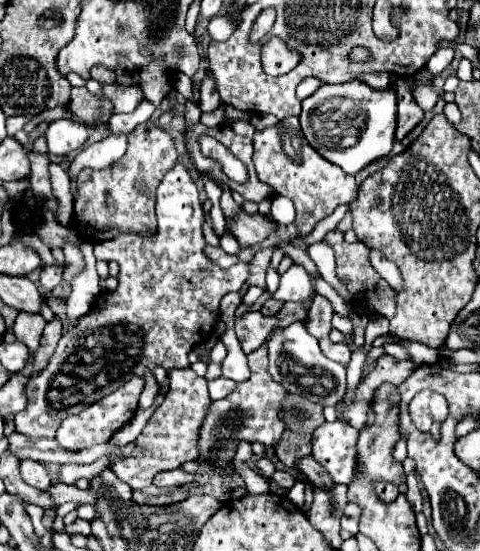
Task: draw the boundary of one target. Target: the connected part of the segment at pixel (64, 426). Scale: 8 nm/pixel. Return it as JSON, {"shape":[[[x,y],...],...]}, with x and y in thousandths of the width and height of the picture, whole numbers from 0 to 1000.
{"shape":[[[273,684],[273,691],[265,691],[256,702],[248,702],[240,713],[215,721],[210,728],[202,728],[198,735],[173,742],[169,750],[160,753],[148,753],[140,760],[131,760],[115,797],[123,804],[127,815],[135,819],[173,819],[173,815],[185,815],[194,808],[206,808],[206,804],[223,804],[231,797],[231,789],[252,779],[260,768],[269,768],[285,746],[285,731],[290,731],[290,717],[302,702],[302,691],[298,684]]]}

